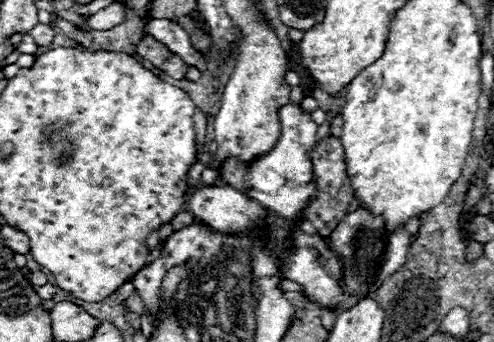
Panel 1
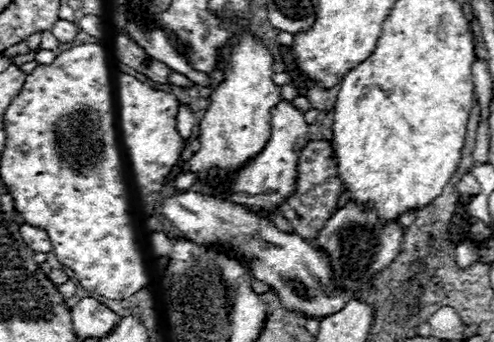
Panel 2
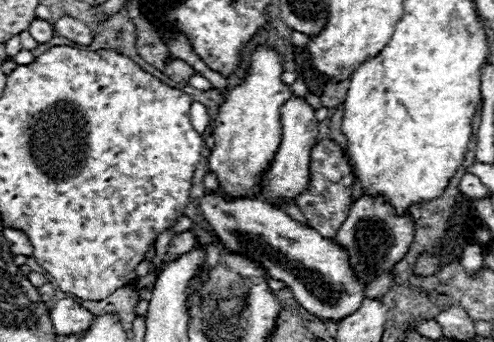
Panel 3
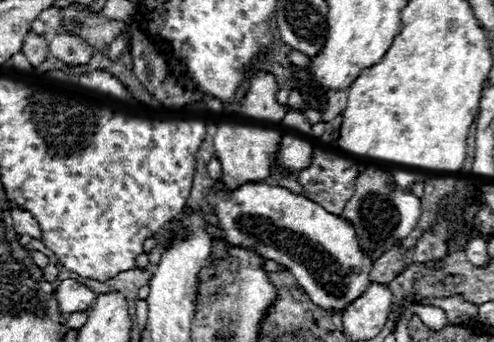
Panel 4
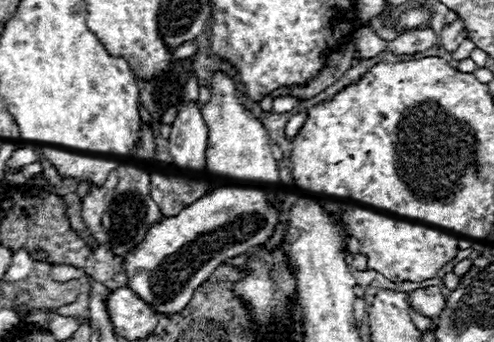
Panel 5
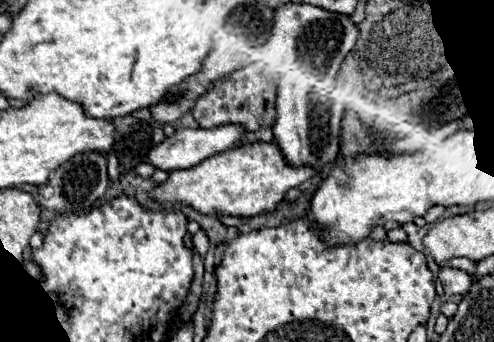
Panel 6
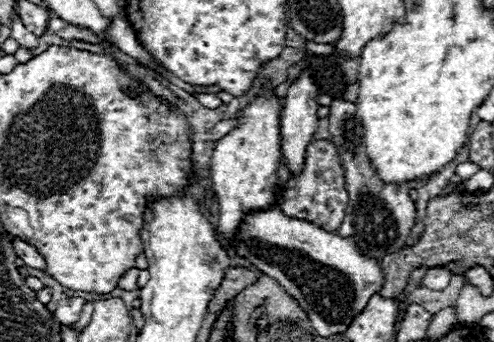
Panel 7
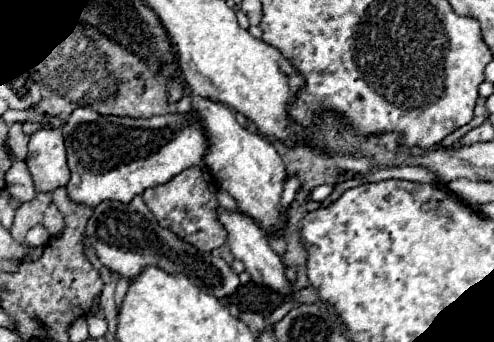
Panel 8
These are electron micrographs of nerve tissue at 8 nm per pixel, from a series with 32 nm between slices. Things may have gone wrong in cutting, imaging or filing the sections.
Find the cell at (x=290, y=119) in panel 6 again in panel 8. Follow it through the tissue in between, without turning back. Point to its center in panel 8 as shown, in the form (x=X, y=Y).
(x=112, y=159)

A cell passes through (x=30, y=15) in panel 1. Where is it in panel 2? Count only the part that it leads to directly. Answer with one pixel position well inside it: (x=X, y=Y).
(x=34, y=11)

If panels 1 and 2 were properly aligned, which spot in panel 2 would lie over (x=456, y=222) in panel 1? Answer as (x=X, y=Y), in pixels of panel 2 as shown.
(x=450, y=223)

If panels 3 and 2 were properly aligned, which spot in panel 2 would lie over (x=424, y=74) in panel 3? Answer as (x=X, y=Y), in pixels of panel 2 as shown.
(x=415, y=75)

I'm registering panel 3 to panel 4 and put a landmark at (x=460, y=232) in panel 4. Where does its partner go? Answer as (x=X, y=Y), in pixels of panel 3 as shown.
(x=456, y=248)

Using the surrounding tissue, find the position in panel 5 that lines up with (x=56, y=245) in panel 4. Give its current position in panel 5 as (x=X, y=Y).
(x=446, y=252)

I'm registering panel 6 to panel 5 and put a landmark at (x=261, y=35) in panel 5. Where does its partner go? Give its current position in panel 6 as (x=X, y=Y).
(x=128, y=251)

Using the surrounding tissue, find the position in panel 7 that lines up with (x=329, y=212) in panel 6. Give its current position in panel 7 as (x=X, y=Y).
(x=182, y=225)

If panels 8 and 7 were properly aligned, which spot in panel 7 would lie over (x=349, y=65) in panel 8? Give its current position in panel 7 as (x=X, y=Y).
(x=100, y=171)

